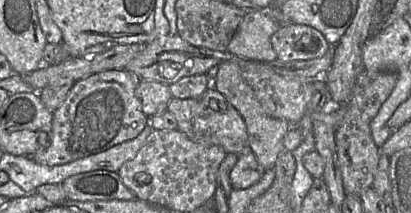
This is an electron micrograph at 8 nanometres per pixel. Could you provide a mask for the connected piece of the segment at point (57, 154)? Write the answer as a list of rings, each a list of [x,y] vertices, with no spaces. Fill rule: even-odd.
[[[126,69],[106,70],[75,81],[64,102],[53,113],[47,146],[34,153],[32,159],[47,166],[67,164],[136,138],[149,122],[149,117],[142,111],[136,96],[140,81],[141,78],[136,73]]]

